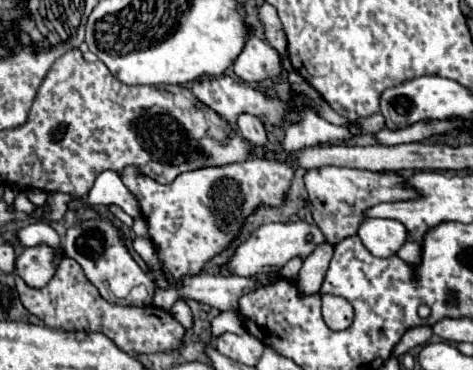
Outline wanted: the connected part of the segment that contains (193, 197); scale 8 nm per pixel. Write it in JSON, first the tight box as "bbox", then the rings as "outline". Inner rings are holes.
{"bbox":[121,158,293,282],"outline":[[[251,158],[221,168],[205,168],[181,174],[173,184],[167,186],[141,176],[133,168],[125,170],[121,180],[137,198],[143,218],[147,218],[149,236],[157,246],[159,258],[165,270],[177,282],[183,274],[199,274],[209,258],[227,248],[229,242],[237,236],[245,218],[259,204],[279,206],[283,202],[283,192],[289,188],[289,182],[283,180],[289,180],[291,176],[293,168],[285,162],[255,162],[255,158]]]}

